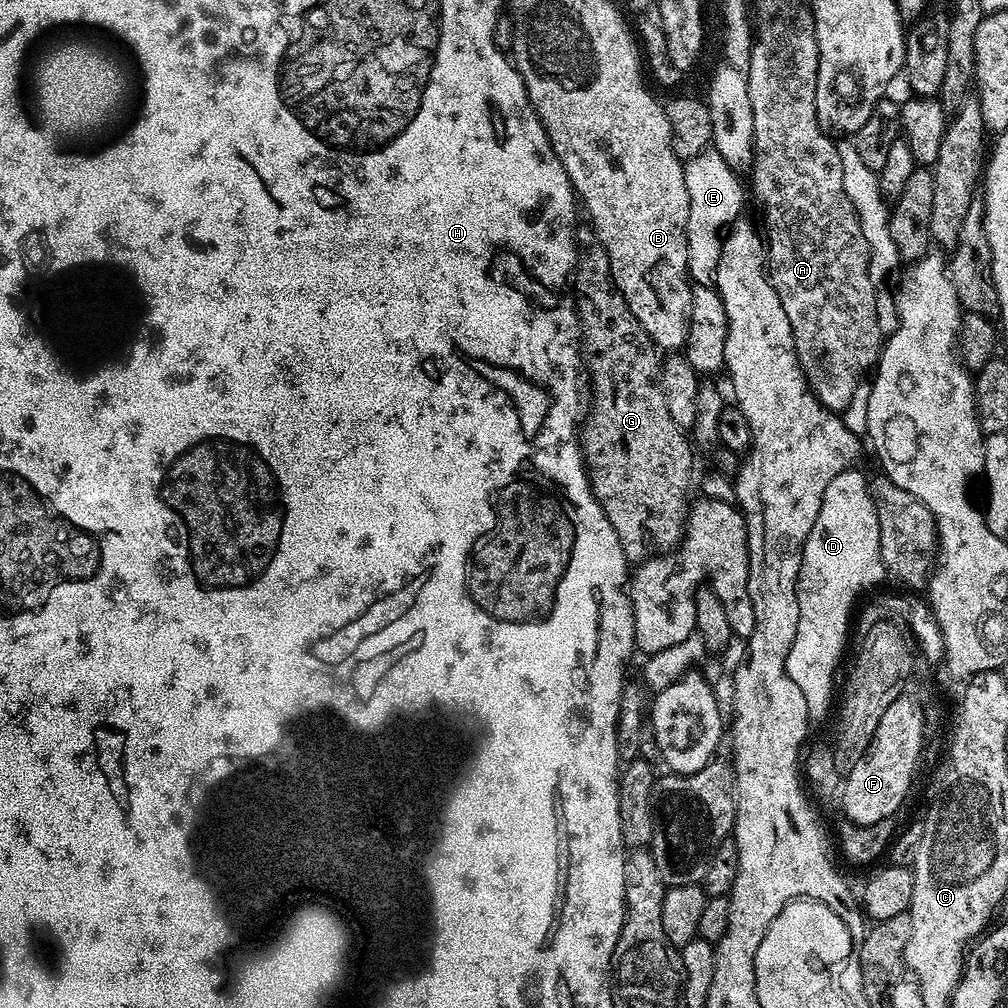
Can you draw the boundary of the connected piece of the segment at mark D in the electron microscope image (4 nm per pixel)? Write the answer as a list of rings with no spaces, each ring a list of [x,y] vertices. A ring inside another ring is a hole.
[[[849,470],[838,474],[830,486],[826,486],[822,506],[818,510],[818,518],[810,530],[804,543],[804,557],[800,567],[800,577],[796,583],[798,590],[798,634],[794,634],[794,646],[790,646],[790,654],[786,658],[788,677],[802,690],[802,698],[806,698],[809,721],[824,720],[828,716],[828,707],[832,704],[832,675],[840,664],[840,655],[846,652],[846,641],[850,636],[850,620],[852,603],[859,592],[872,588],[886,580],[886,571],[879,553],[878,516],[874,502],[871,500],[869,477],[864,477],[857,470]]]

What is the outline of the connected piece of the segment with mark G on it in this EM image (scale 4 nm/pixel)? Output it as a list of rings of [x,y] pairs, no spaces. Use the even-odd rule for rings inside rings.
[[[586,318],[590,324],[580,324],[580,335],[582,337],[582,364],[586,369],[586,376],[592,379],[592,413],[587,413],[586,419],[582,424],[582,431],[579,433],[580,453],[584,456],[584,467],[588,469],[588,481],[592,487],[592,493],[602,506],[606,518],[610,518],[610,526],[614,526],[614,534],[618,534],[618,542],[622,546],[625,558],[630,562],[643,562],[649,556],[657,555],[658,550],[667,554],[677,547],[681,536],[684,535],[684,525],[688,519],[690,499],[688,500],[688,479],[692,476],[692,452],[693,445],[686,435],[685,429],[678,427],[674,418],[670,418],[670,410],[666,410],[666,398],[664,389],[660,387],[660,365],[662,363],[661,353],[656,344],[642,330],[642,322],[622,322],[628,318],[620,318],[620,322],[598,322],[598,318]]]

